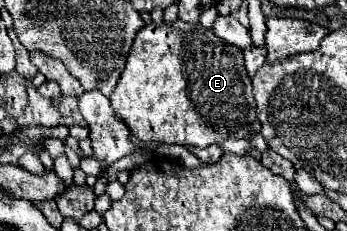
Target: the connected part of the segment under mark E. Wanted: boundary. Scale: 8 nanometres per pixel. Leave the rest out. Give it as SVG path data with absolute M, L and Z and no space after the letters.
M182 19L170 23L144 25L132 43L124 73L110 95L116 115L130 127L140 141L156 141L168 145L208 147L224 139L242 139L256 121L256 101L252 83L244 69L244 51L220 41L212 29L190 25Z

